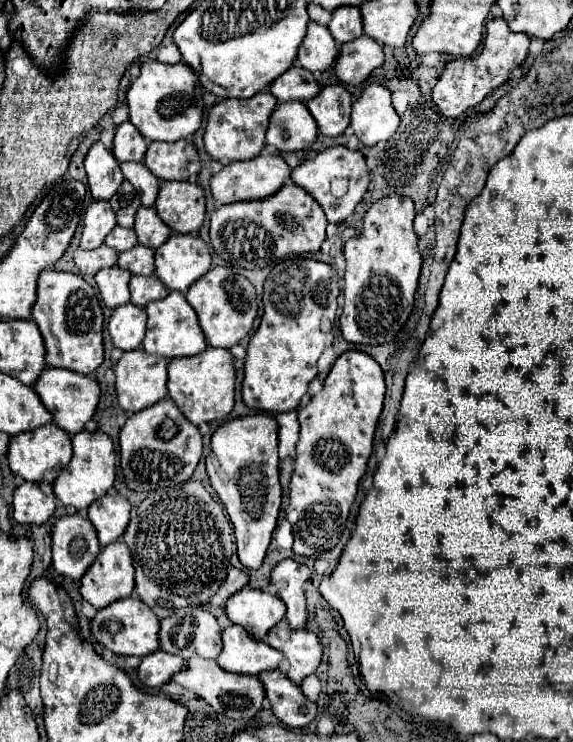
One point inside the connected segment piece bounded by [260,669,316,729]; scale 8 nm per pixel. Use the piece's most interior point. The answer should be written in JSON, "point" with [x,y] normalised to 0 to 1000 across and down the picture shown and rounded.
{"point":[506,950]}

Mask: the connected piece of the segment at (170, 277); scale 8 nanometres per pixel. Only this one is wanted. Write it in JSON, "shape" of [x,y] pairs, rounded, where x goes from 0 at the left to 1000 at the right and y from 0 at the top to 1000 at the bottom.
{"shape":[[[300,317],[272,336],[272,373],[293,389],[325,395],[366,357],[366,333],[346,317]]]}

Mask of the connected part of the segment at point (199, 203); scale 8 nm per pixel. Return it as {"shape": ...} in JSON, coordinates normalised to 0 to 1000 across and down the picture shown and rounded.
{"shape":[[[290,244],[269,279],[304,314],[342,314],[360,290],[356,255],[332,244]]]}

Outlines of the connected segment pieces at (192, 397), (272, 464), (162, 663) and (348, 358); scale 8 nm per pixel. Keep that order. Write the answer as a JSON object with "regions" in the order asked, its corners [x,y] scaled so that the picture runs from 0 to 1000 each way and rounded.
{"regions":[[[[363,468],[349,478],[311,481],[293,492],[293,532],[339,573],[380,567],[408,551],[408,516],[412,497],[398,470]]],[[[440,559],[440,562],[415,562],[394,567],[387,575],[377,578],[366,597],[366,613],[360,616],[360,635],[366,640],[366,651],[377,659],[384,675],[391,678],[401,702],[412,718],[415,751],[429,767],[454,767],[464,740],[475,726],[475,716],[485,702],[485,689],[492,678],[492,659],[485,648],[485,570],[475,559]]],[[[272,877],[248,888],[248,894],[241,899],[241,912],[258,926],[279,926],[279,923],[293,920],[300,915],[300,910],[307,910],[321,902],[325,902],[325,888],[286,880],[286,877]]],[[[604,473],[576,497],[565,524],[520,554],[524,592],[506,648],[506,681],[499,686],[499,697],[513,710],[517,748],[558,748],[590,732],[625,662],[625,648],[649,611],[670,527],[663,492],[632,473]]]]}

